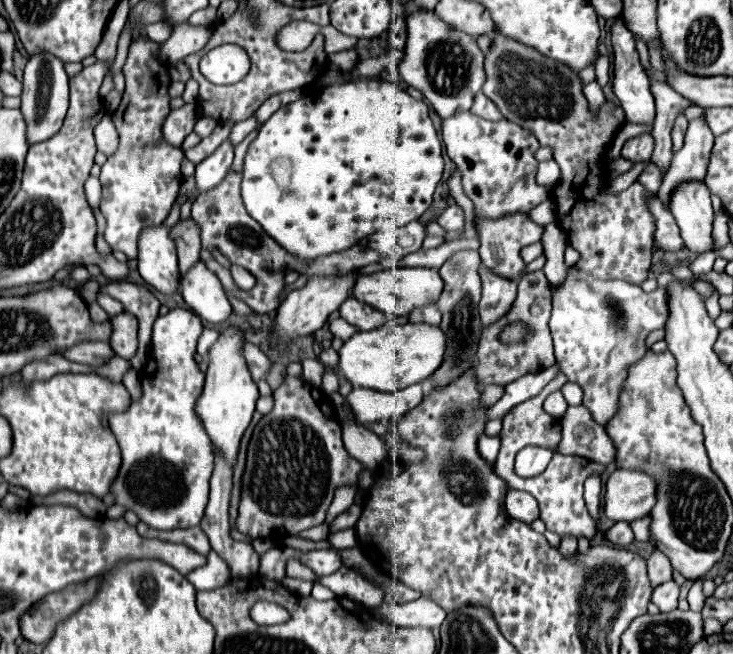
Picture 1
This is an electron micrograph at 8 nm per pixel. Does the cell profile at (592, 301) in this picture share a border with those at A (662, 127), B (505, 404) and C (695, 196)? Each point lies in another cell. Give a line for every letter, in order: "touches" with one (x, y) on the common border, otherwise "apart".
A: apart
B: touches (558, 366)
C: apart

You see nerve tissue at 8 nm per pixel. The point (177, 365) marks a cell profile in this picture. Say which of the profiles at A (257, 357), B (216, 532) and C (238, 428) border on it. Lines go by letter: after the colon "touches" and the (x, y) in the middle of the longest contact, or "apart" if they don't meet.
A: apart
B: touches (209, 489)
C: touches (199, 418)

